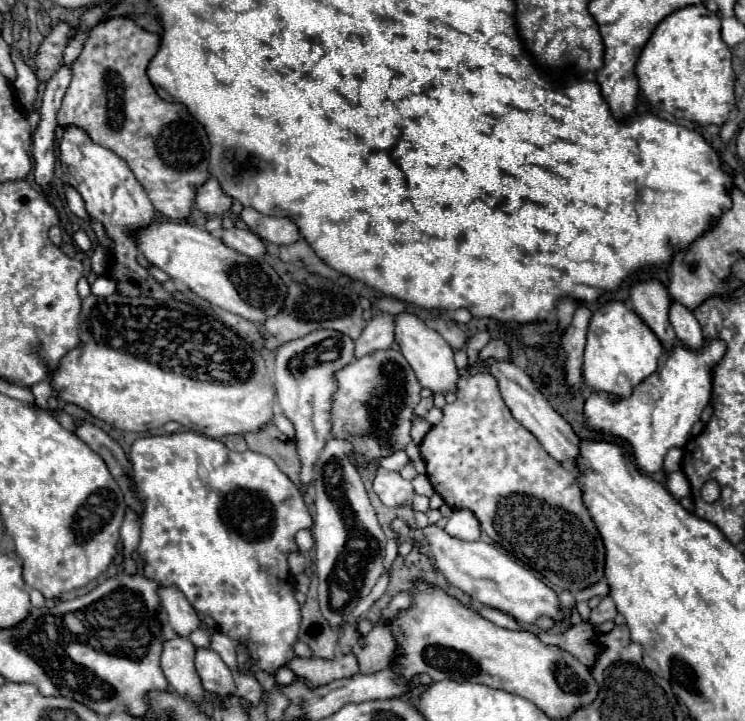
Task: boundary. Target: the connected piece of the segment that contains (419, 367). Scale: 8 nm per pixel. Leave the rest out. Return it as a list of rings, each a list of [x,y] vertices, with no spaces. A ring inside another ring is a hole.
[[[403,311],[395,317],[395,341],[399,343],[403,357],[409,361],[409,365],[413,367],[413,371],[423,387],[431,389],[433,393],[441,393],[441,395],[457,389],[459,375],[457,375],[455,361],[453,361],[451,345],[437,331],[429,329],[415,313]]]

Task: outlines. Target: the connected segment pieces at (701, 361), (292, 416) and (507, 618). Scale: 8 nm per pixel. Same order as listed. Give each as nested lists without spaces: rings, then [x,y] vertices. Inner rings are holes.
[[[705,337],[703,347],[693,351],[681,341],[659,359],[659,369],[643,379],[629,397],[615,399],[605,391],[593,391],[585,401],[585,419],[589,429],[623,437],[633,447],[635,463],[643,473],[655,473],[663,467],[663,457],[671,447],[683,447],[691,437],[691,427],[699,421],[711,399],[713,369],[725,357],[727,345],[721,339]]]
[[[327,329],[309,333],[295,341],[289,341],[277,349],[277,365],[275,365],[275,373],[273,373],[275,395],[277,395],[277,403],[281,405],[285,417],[295,425],[295,447],[297,447],[297,455],[301,459],[301,485],[303,485],[301,491],[303,493],[307,493],[309,483],[313,481],[313,465],[315,465],[325,441],[331,435],[331,395],[335,395],[335,371],[339,371],[339,367],[345,367],[347,363],[351,363],[353,349],[355,349],[355,345],[353,345],[351,337],[347,337],[339,331],[327,331]],[[321,343],[327,343],[327,347],[333,349],[331,359],[323,361],[323,363],[315,363],[311,367],[305,367],[299,375],[291,375],[287,369],[287,363],[291,361],[291,357],[305,353],[309,347],[319,347]]]
[[[481,607],[481,609],[477,609],[485,619],[489,619],[491,623],[495,623],[495,625],[499,625],[499,627],[505,627],[505,629],[521,629],[519,627],[519,623],[511,617],[511,615],[507,615],[507,613],[503,613],[503,611],[497,611],[497,609],[491,609],[491,607]]]

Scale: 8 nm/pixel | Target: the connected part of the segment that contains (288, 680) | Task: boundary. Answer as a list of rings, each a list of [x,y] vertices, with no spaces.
[[[287,667],[280,668],[275,675],[275,679],[279,685],[290,685],[293,681],[301,679],[304,683],[307,683],[309,687],[314,687],[309,680],[298,677],[297,675],[295,675],[295,673],[293,673],[293,671],[291,671]]]

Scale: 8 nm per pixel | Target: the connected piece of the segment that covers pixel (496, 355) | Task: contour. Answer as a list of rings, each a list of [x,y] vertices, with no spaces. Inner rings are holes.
[[[489,341],[481,353],[479,353],[479,359],[485,361],[487,357],[493,357],[493,359],[509,359],[509,347],[505,345],[505,341]]]

